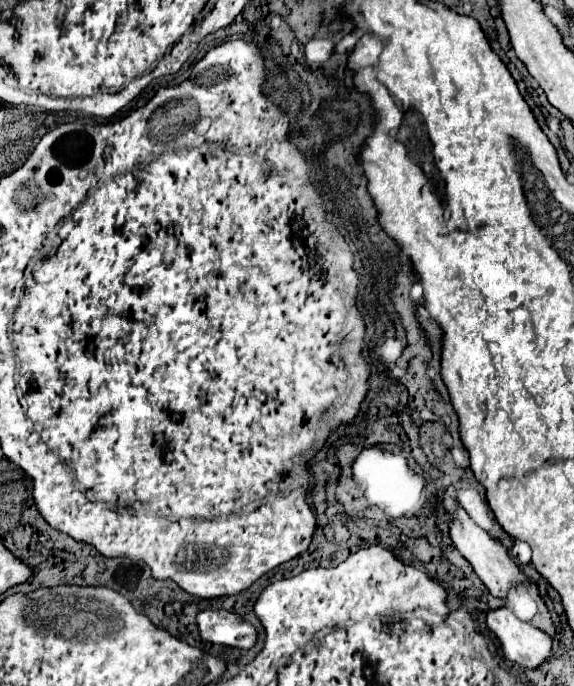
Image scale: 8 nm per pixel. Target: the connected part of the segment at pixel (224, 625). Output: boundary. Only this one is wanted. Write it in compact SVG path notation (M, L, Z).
M202 610L198 612L196 622L204 642L248 650L258 640L256 628L228 610Z

